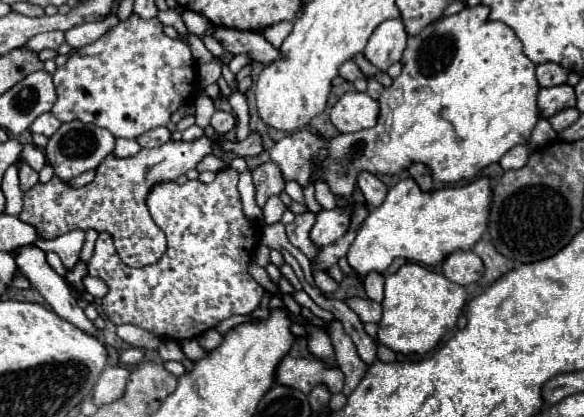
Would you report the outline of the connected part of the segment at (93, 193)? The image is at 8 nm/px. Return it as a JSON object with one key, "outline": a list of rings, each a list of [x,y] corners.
{"outline":[[[203,135],[195,141],[167,141],[165,145],[157,147],[157,149],[141,149],[135,157],[129,157],[129,159],[117,159],[113,155],[109,155],[99,167],[97,167],[97,175],[93,179],[93,183],[81,187],[81,189],[71,189],[67,183],[59,181],[57,177],[53,177],[49,183],[37,183],[33,189],[29,189],[25,195],[23,195],[23,211],[19,215],[21,221],[29,223],[29,225],[35,225],[39,235],[43,239],[53,239],[53,237],[59,237],[63,233],[69,233],[73,229],[95,229],[95,231],[107,231],[113,241],[115,241],[115,249],[121,257],[121,261],[129,267],[145,267],[145,265],[151,265],[151,263],[157,263],[165,249],[167,249],[167,237],[165,233],[155,225],[155,221],[151,219],[149,211],[147,211],[147,205],[145,205],[145,197],[149,193],[149,189],[159,183],[159,181],[175,181],[179,175],[187,173],[189,169],[195,169],[197,163],[211,155],[213,153],[213,141]]]}

